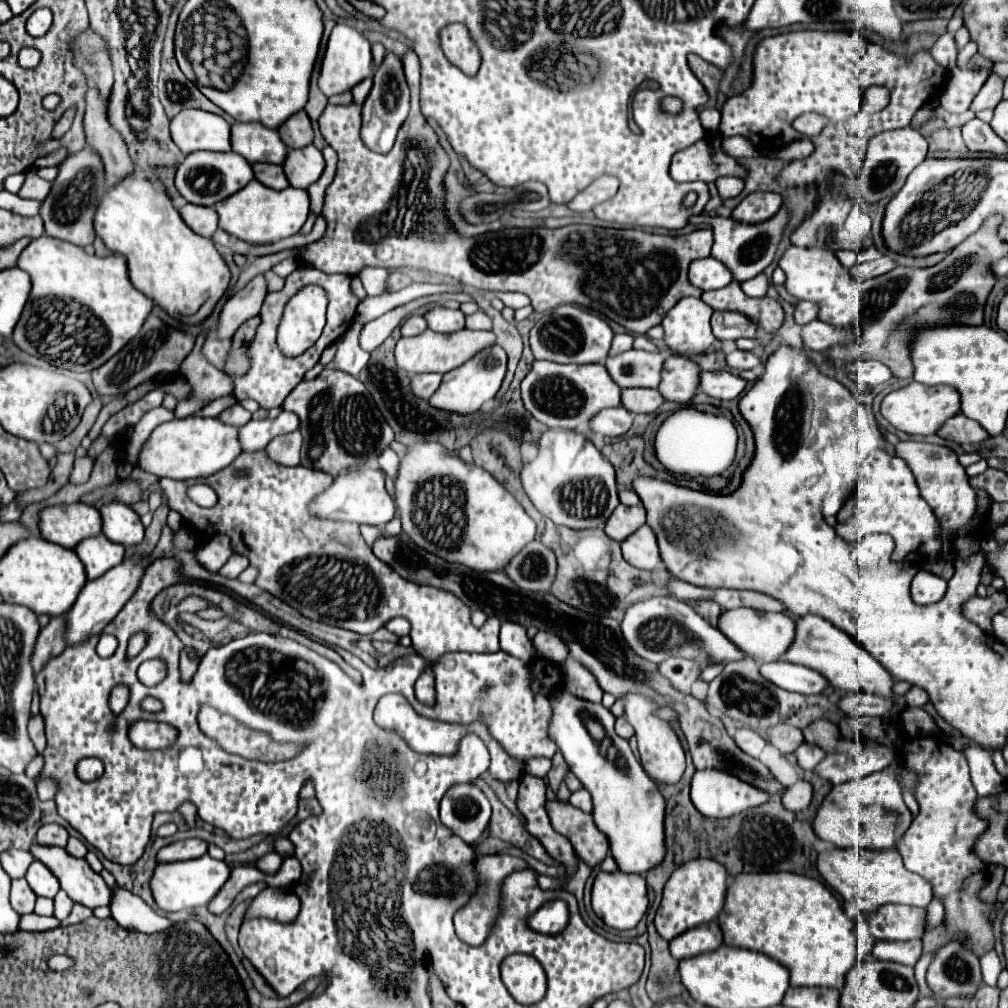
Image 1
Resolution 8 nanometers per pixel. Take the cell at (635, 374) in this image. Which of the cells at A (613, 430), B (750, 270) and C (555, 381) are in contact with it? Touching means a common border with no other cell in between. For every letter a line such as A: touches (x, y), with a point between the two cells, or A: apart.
A: apart
B: apart
C: touches (611, 376)

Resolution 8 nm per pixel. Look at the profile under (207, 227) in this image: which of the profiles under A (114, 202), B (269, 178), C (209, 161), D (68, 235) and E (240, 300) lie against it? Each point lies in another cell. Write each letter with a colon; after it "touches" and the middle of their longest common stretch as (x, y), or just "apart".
A: touches (189, 226)
B: apart
C: touches (198, 204)
D: apart
E: apart

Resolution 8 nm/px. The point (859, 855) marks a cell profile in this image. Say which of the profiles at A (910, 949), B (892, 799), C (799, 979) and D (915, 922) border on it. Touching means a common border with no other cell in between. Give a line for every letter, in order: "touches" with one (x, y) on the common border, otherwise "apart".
A: apart
B: touches (868, 848)
C: touches (828, 887)
D: touches (897, 903)

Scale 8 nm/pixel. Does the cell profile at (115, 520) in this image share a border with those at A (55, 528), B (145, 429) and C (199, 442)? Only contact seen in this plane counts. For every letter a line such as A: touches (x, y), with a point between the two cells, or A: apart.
A: touches (101, 521)
B: apart
C: apart

